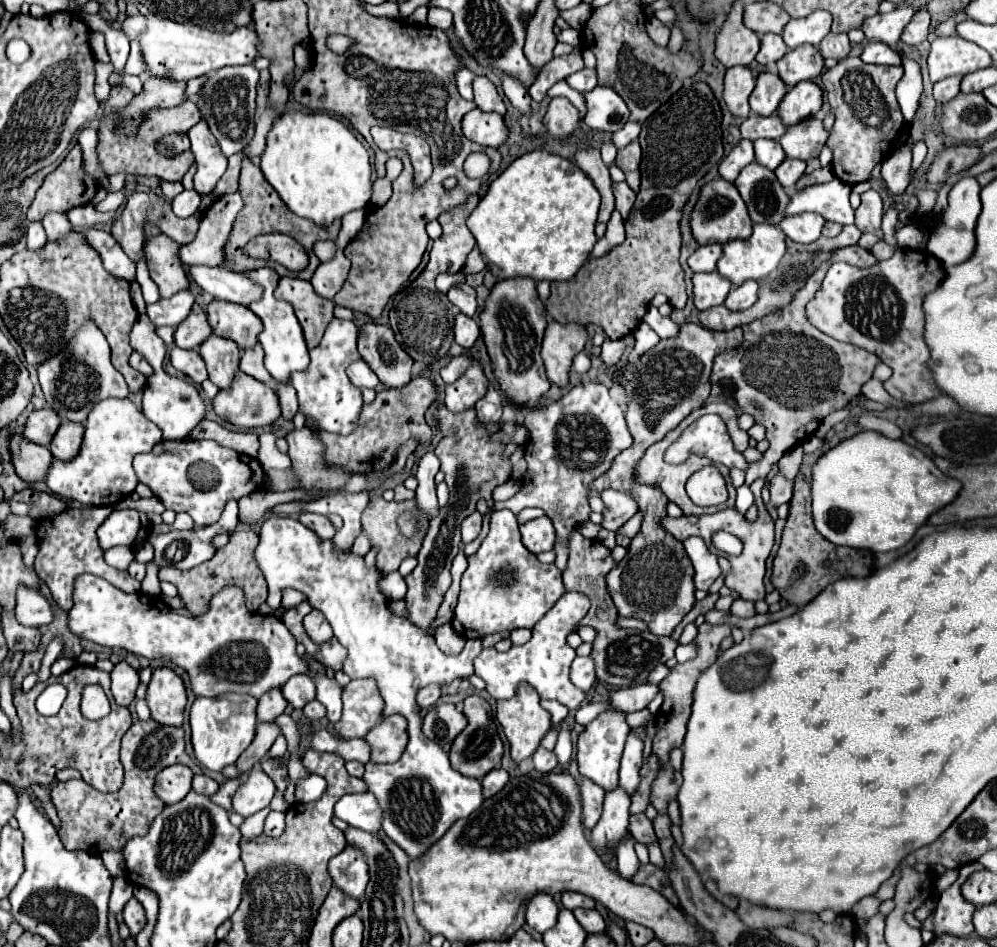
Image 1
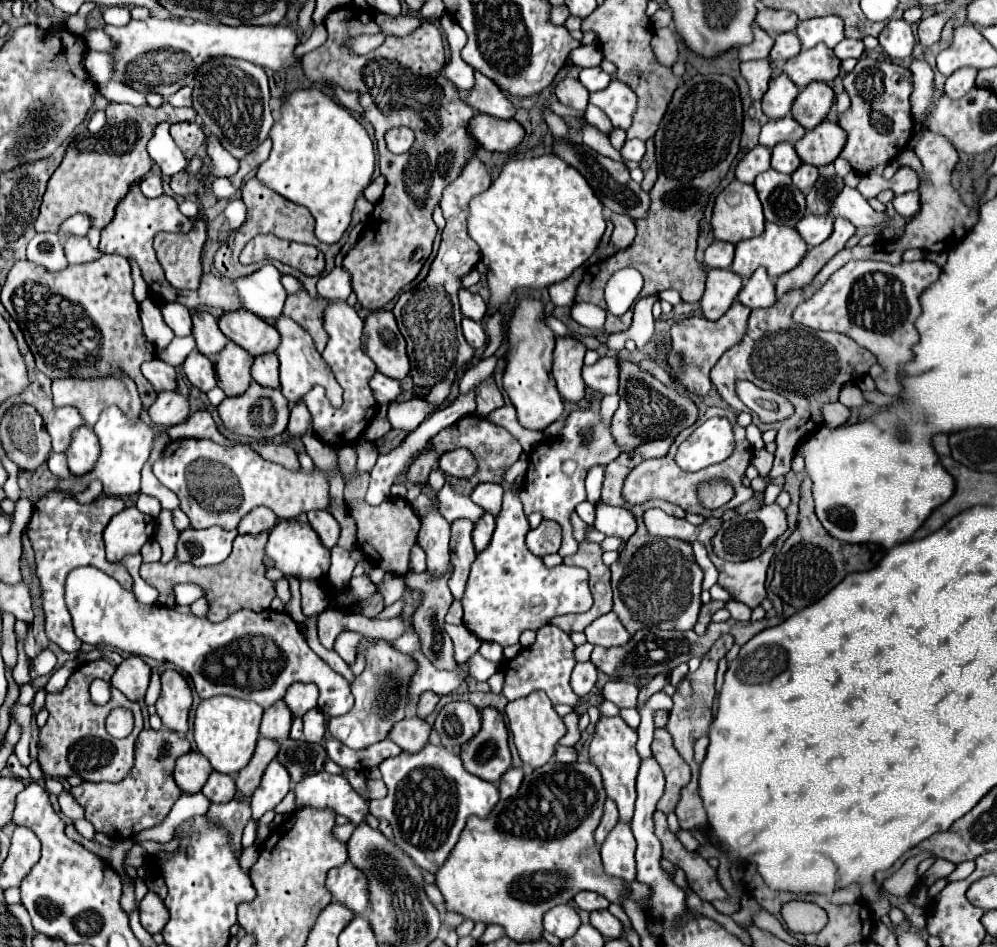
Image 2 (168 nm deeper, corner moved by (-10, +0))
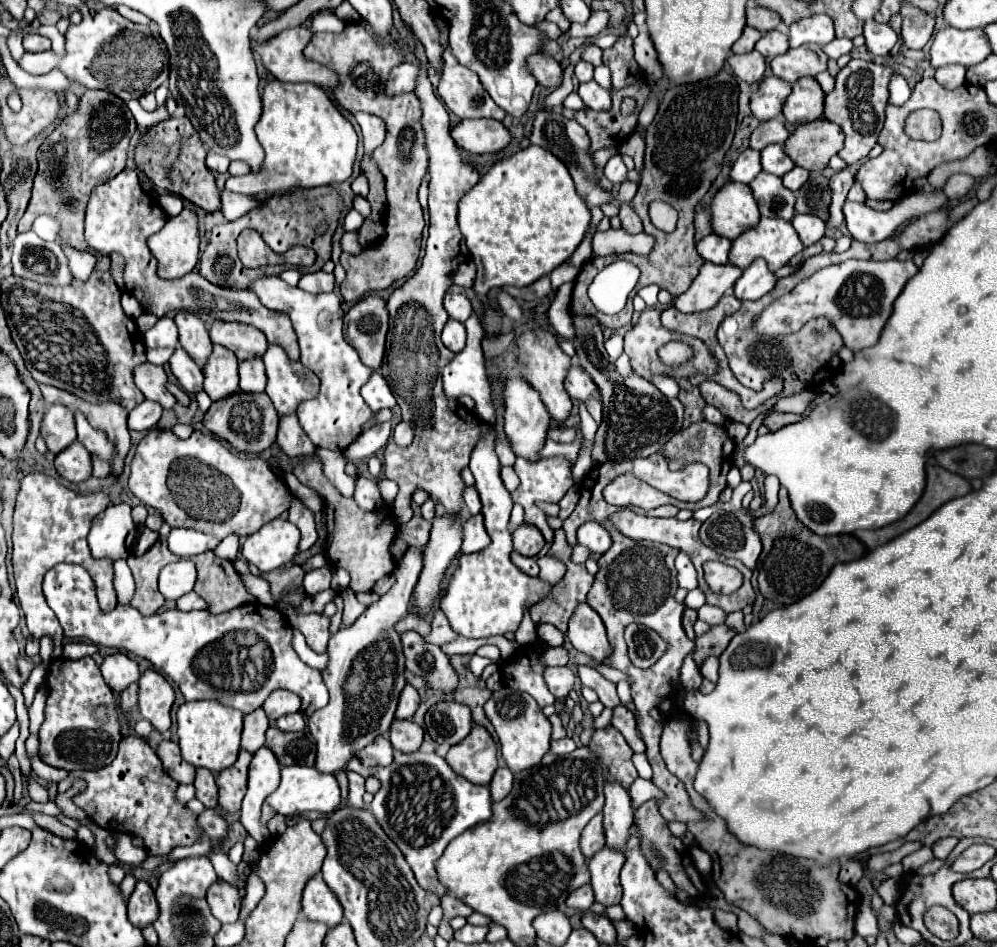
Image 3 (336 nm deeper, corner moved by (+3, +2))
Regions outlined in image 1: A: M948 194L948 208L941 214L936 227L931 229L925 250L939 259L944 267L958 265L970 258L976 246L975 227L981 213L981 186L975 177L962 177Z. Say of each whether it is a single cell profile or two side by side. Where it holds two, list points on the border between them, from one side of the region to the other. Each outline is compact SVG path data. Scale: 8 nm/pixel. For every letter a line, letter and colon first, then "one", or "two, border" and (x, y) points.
A: one

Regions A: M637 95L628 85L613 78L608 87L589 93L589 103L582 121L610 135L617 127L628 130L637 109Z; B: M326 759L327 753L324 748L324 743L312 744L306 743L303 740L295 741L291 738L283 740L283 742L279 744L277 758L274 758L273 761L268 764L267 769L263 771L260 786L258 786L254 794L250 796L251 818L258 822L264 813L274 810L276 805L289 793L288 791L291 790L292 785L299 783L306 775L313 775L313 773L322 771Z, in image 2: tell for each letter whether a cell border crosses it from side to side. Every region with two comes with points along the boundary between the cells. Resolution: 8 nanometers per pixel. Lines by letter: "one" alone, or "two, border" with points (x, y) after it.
A: two, border (589, 102), (598, 107), (615, 127)
B: two, border (277, 758), (277, 761), (289, 775), (292, 784)

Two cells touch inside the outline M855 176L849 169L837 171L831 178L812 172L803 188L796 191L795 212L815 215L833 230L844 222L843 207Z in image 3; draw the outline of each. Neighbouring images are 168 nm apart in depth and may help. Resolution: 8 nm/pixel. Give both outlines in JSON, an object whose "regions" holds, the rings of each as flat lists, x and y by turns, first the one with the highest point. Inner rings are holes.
{"regions":[[[849,169,835,172,828,181,832,199,829,207,830,217,828,217,826,225,833,230,837,230,844,222,843,207,850,189,856,181,854,174]],[[812,172,803,188,796,191,796,196,796,213,815,215,823,222,828,220,832,192,825,175,821,172]]]}

